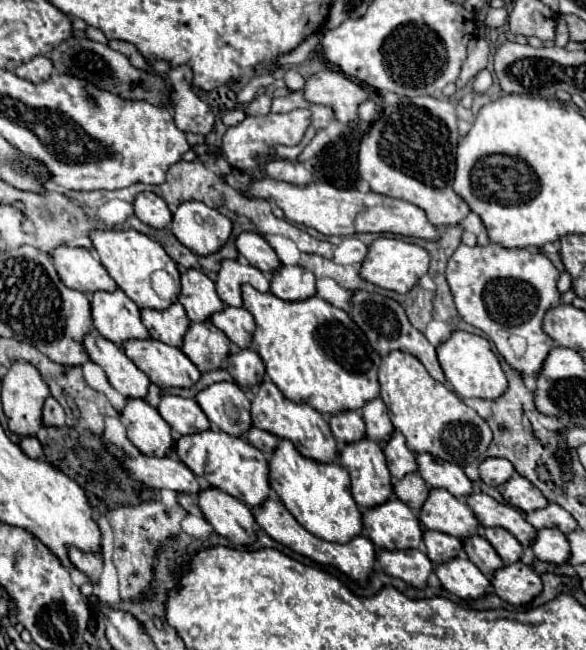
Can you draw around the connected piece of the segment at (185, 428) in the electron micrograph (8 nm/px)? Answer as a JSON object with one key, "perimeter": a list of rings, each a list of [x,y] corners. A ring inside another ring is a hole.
{"perimeter":[[[166,393],[160,399],[158,413],[176,435],[190,435],[210,427],[210,421],[194,399]]]}

